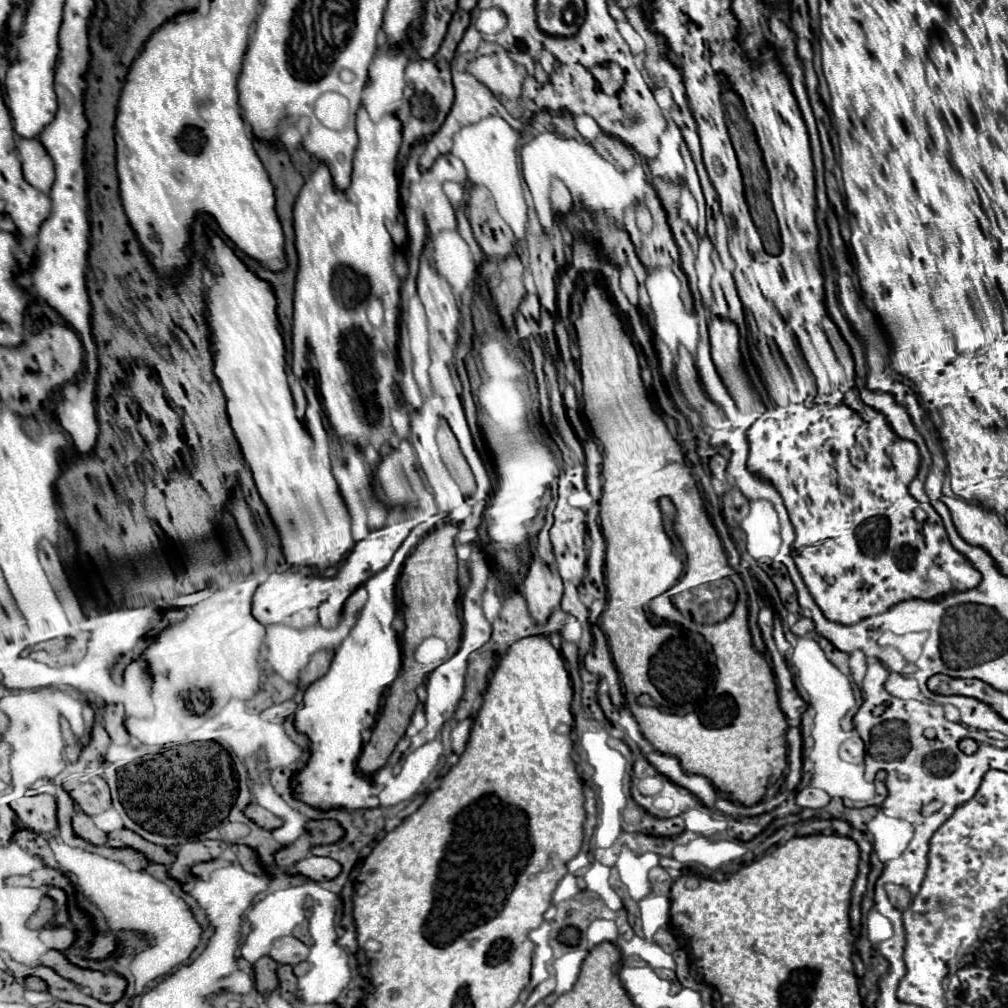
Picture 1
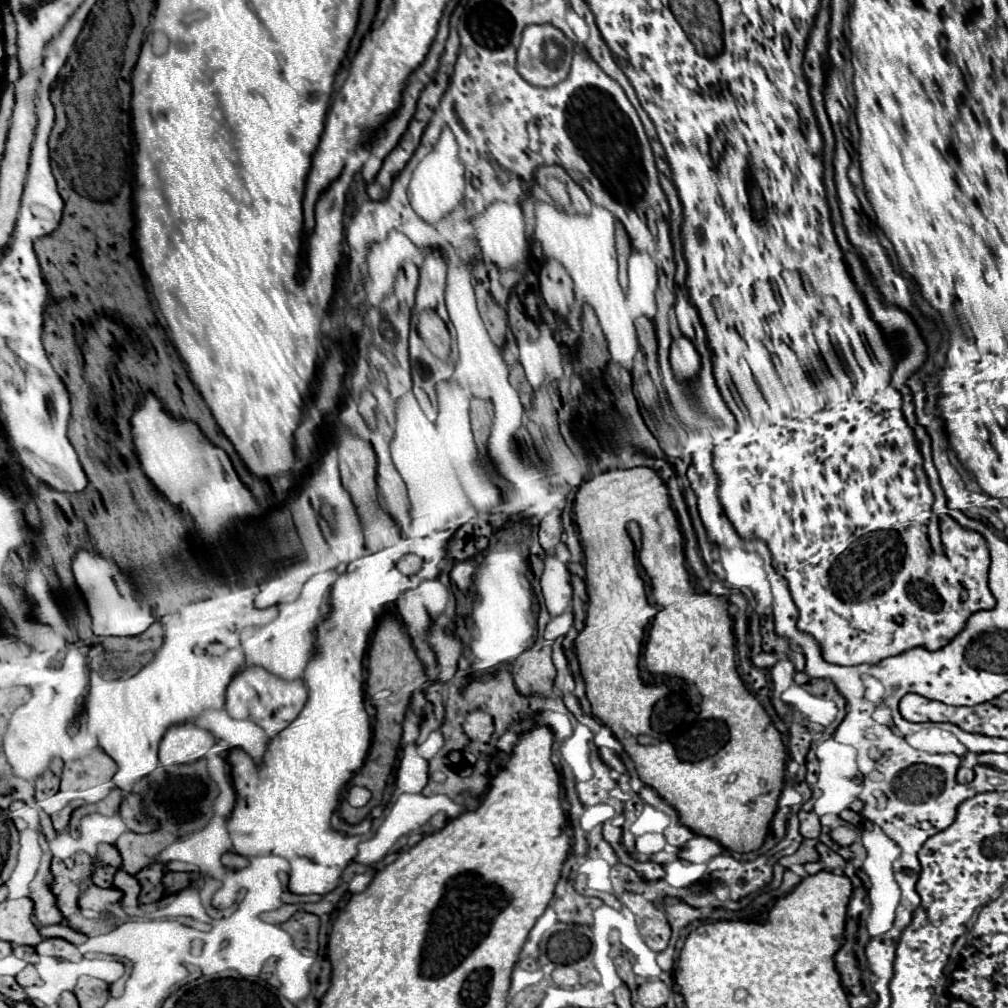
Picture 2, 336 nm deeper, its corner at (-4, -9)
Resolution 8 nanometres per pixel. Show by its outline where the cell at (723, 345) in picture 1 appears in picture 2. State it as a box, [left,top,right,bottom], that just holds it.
[669,323,699,383]

